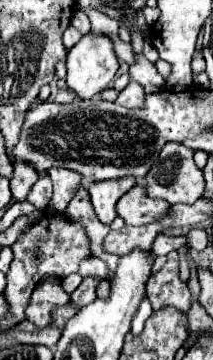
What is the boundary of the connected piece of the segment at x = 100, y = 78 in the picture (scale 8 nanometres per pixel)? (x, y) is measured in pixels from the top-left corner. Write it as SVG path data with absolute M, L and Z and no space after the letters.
M89 31L87 35L81 37L81 41L73 49L69 49L67 87L73 89L79 99L91 99L95 93L109 87L109 83L115 79L117 69L119 69L119 63L117 63L117 55L113 49L113 41L105 35L97 35L97 33Z

